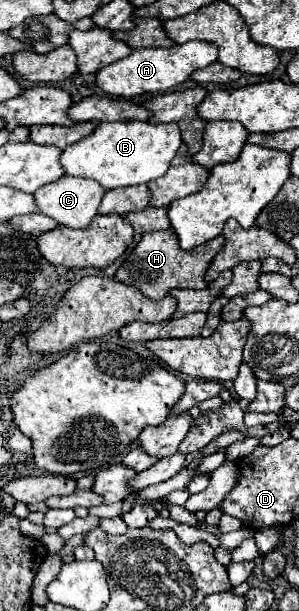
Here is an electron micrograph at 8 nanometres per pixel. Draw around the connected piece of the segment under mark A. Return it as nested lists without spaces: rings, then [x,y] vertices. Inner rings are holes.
[[[190,41],[182,45],[172,45],[168,49],[134,49],[128,57],[102,67],[96,73],[96,85],[112,97],[136,97],[142,93],[164,93],[172,87],[184,83],[192,71],[202,69],[216,61],[216,45],[208,41]]]

